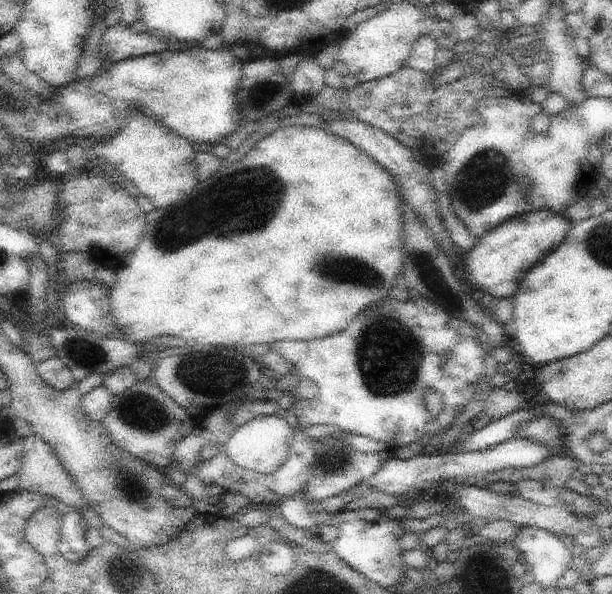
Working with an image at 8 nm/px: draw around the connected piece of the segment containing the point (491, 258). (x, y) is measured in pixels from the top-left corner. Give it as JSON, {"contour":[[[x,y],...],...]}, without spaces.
{"contour":[[[535,210],[513,216],[489,230],[465,256],[461,256],[465,266],[463,275],[476,288],[488,292],[496,300],[514,298],[528,270],[556,250],[571,228],[570,221],[562,213],[553,213],[551,210]]]}

